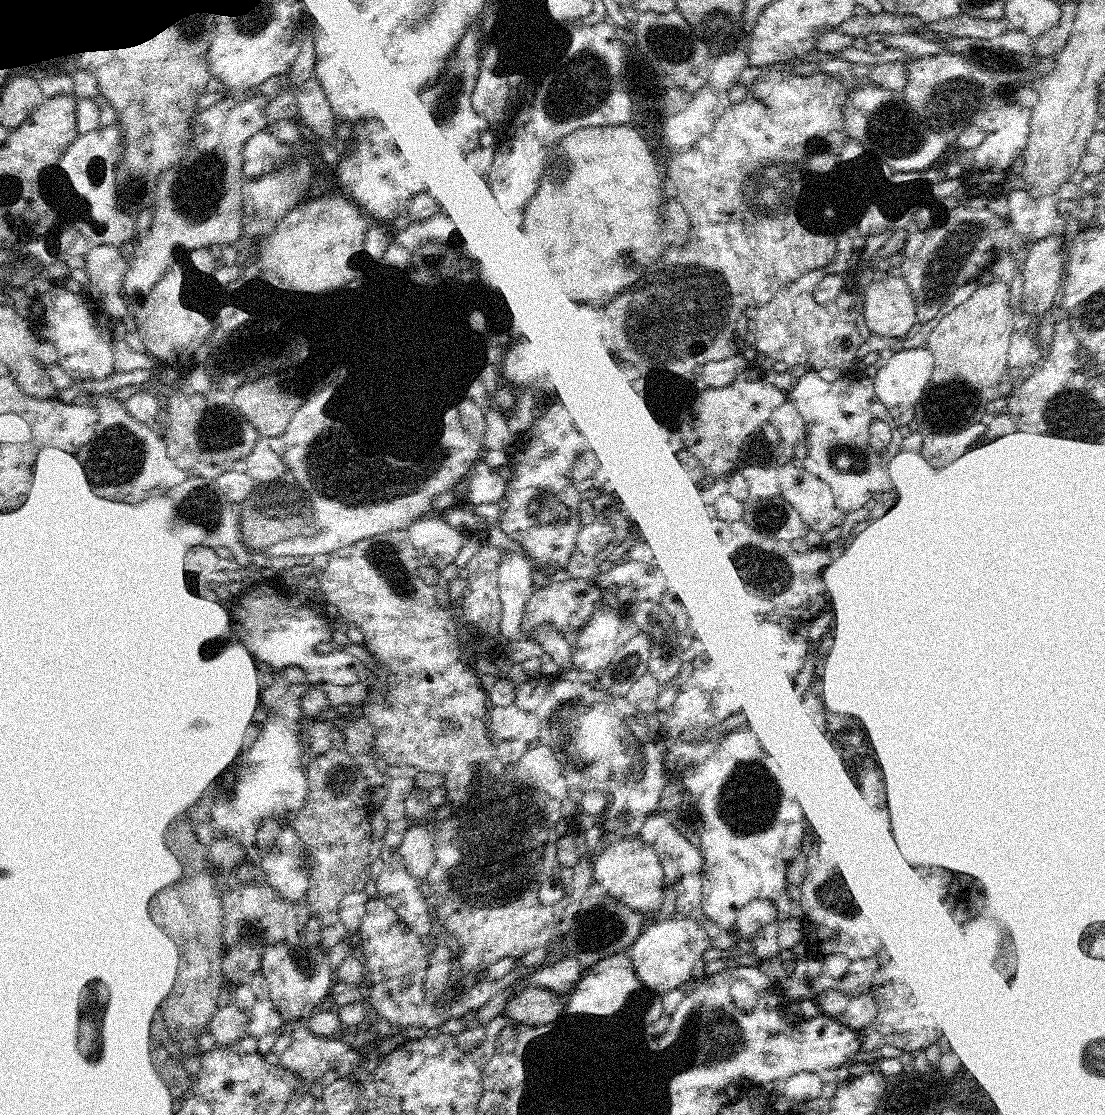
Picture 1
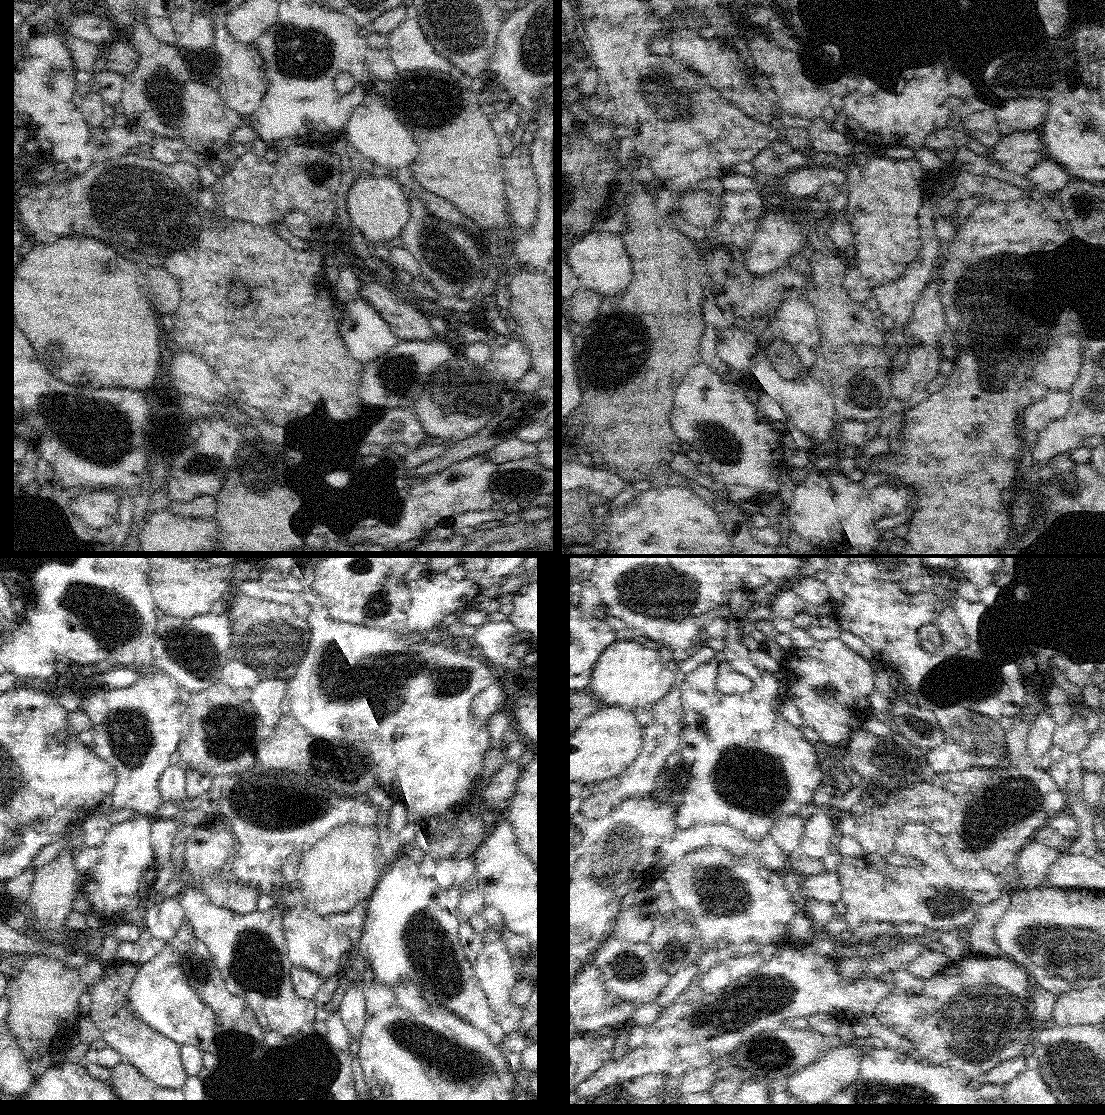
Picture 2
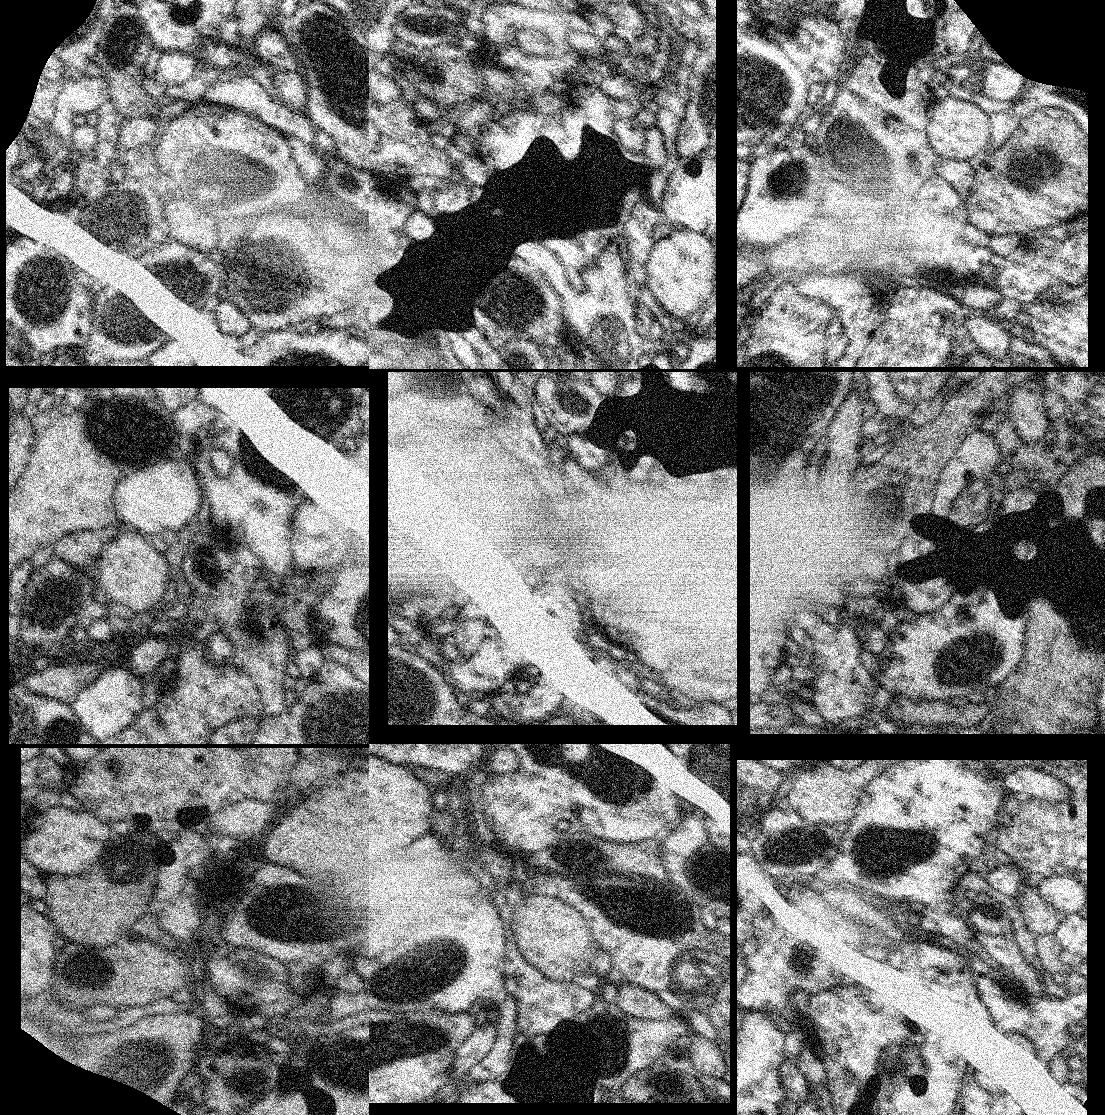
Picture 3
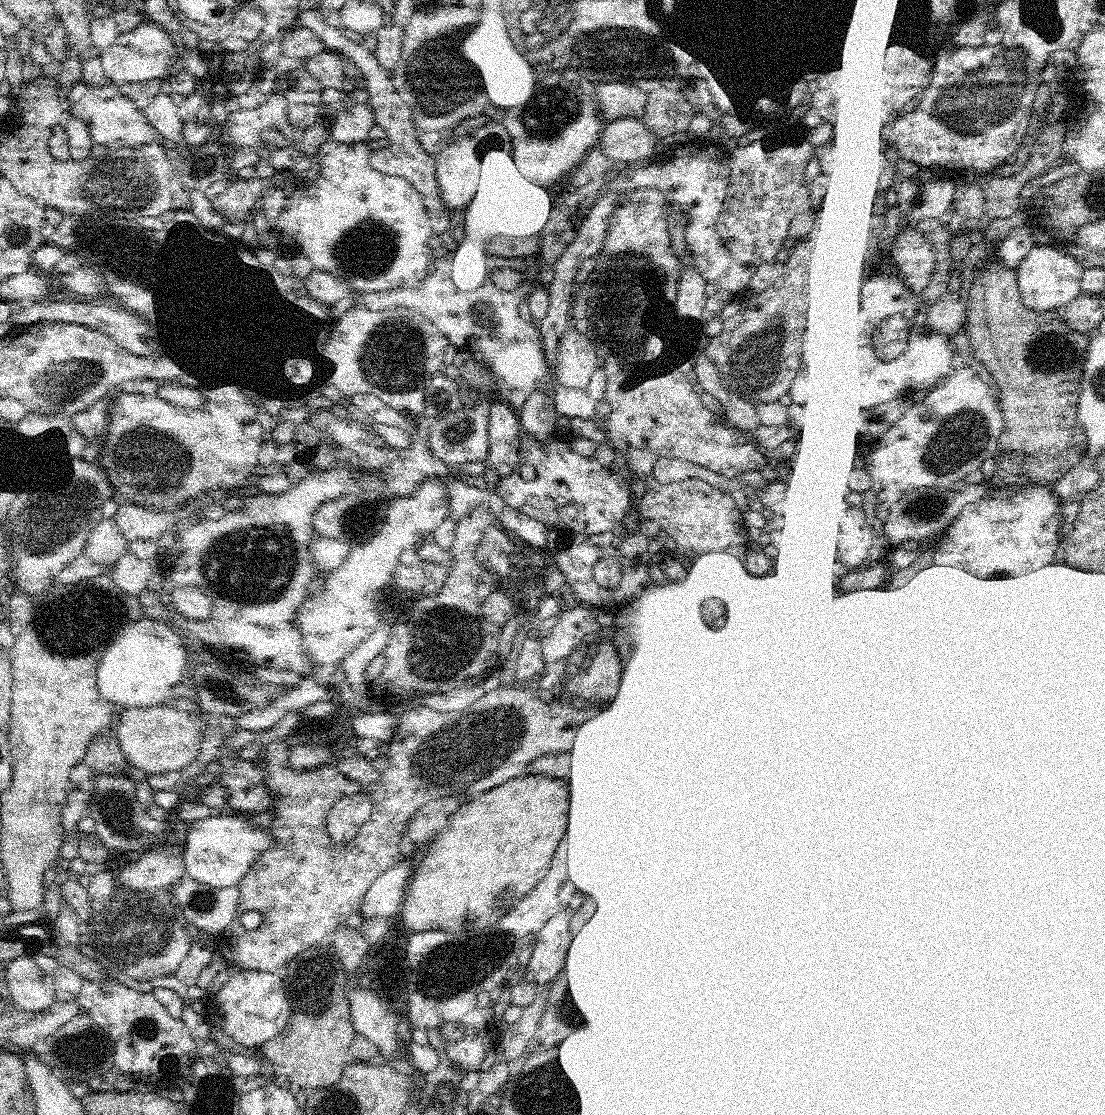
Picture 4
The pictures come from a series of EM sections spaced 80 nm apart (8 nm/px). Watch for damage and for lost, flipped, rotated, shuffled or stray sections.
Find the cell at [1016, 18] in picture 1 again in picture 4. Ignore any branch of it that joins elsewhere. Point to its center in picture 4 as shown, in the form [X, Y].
[33, 989]

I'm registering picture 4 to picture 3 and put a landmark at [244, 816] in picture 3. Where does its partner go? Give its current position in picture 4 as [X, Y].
[381, 900]

